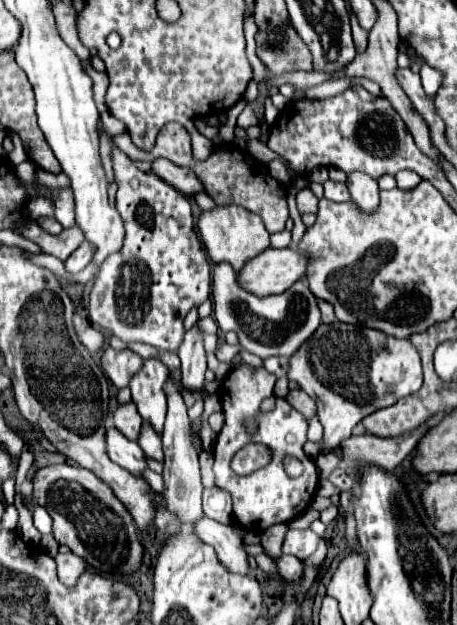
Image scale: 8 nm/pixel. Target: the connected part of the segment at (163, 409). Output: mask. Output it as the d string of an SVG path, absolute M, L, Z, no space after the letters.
M151 357L143 361L141 369L129 381L133 403L137 405L139 415L145 421L149 421L157 433L163 431L163 421L167 413L167 393L165 393L167 379L169 379L167 365L163 365L161 359Z

